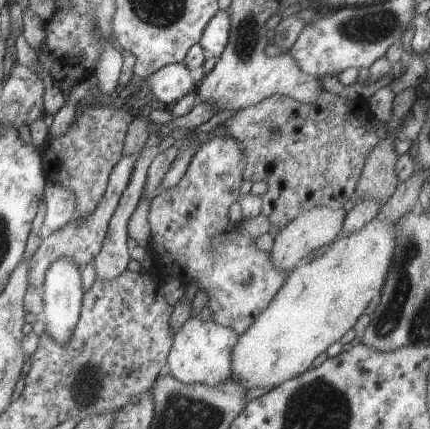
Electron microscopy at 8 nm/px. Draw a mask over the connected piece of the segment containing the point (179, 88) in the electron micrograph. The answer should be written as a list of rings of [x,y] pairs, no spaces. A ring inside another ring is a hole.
[[[183,62],[167,65],[148,79],[153,96],[167,105],[176,103],[187,93],[195,91],[197,85]]]

